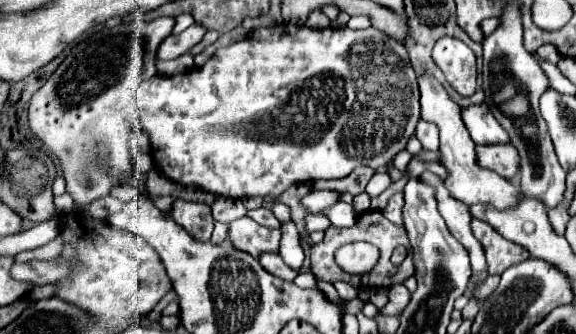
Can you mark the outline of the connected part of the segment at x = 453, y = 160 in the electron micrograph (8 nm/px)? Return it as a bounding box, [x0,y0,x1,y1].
[417,73,519,209]

